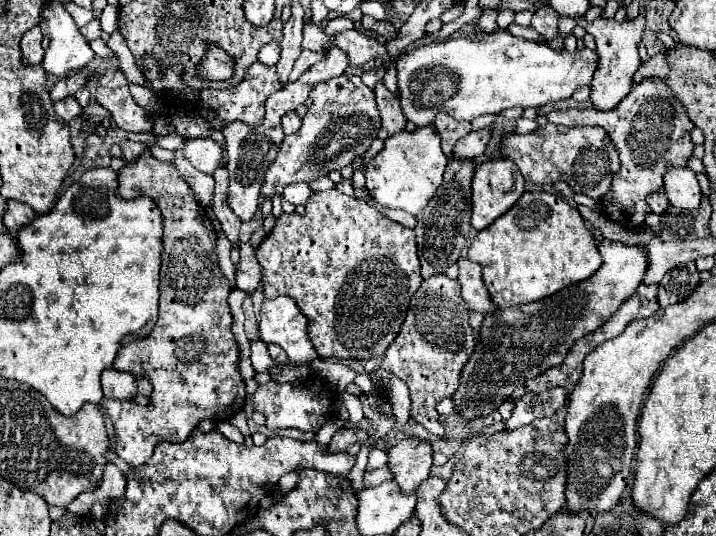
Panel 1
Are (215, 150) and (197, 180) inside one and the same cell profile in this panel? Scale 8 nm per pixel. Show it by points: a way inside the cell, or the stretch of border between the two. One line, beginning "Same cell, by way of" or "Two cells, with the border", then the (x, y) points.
Two cells, with the border (183, 144), (184, 155), (189, 159), (189, 162), (191, 162), (191, 164), (197, 170), (203, 172), (203, 174), (213, 175)

